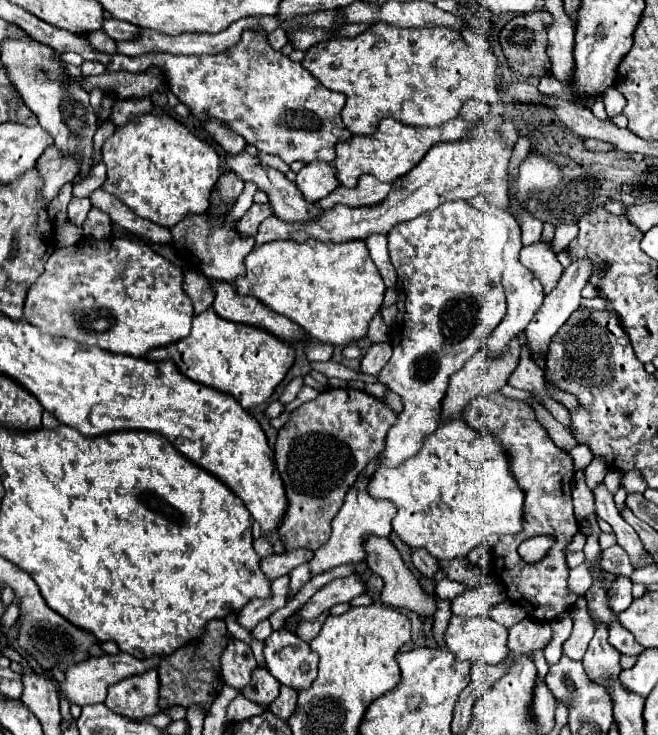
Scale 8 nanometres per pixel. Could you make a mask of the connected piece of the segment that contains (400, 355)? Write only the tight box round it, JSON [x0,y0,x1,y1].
[376,200,510,470]

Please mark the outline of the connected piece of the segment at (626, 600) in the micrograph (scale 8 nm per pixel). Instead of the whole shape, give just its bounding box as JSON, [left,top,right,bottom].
[610,576,632,614]

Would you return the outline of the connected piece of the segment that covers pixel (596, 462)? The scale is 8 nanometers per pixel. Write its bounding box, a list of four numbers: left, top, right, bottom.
[585,457,608,490]

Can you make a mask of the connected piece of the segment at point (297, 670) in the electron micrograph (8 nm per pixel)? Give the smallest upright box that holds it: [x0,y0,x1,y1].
[264,630,318,690]

